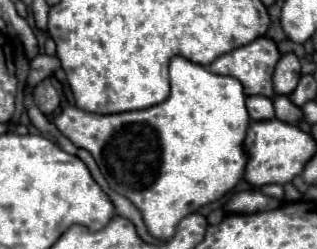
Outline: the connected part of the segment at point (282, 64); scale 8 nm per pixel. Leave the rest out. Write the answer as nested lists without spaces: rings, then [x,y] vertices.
[[[293,53],[283,55],[275,67],[275,73],[273,73],[275,95],[287,95],[289,97],[295,91],[299,77],[301,77],[299,59]]]

